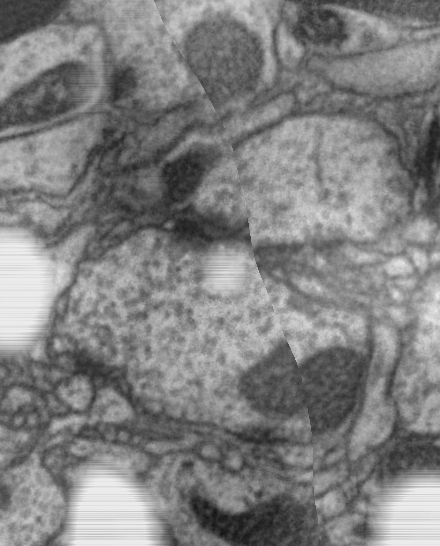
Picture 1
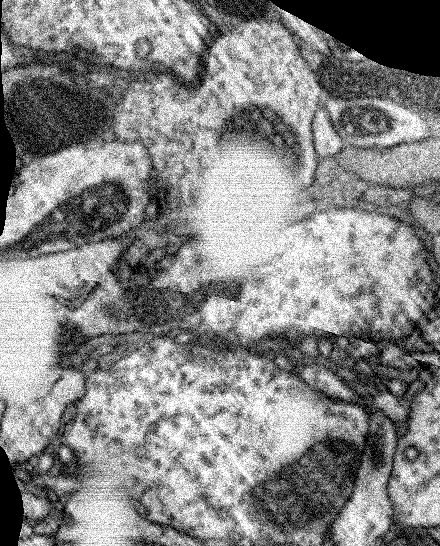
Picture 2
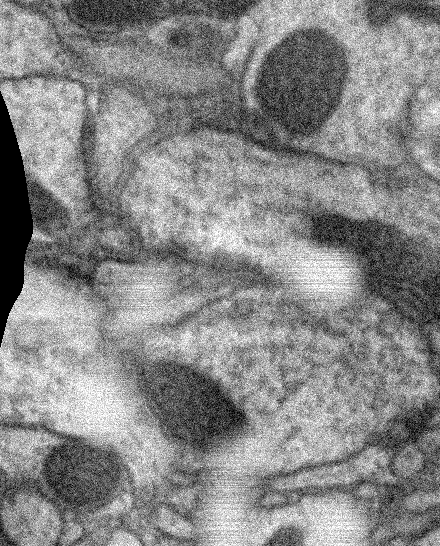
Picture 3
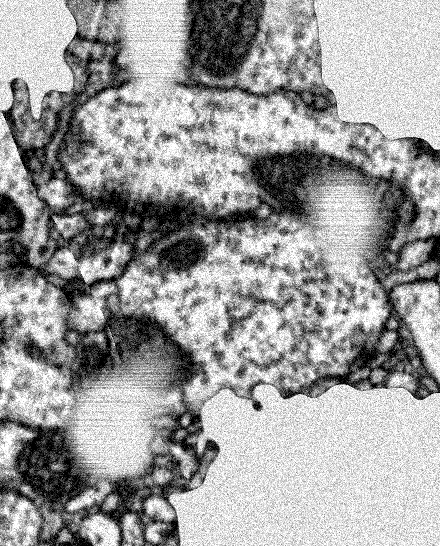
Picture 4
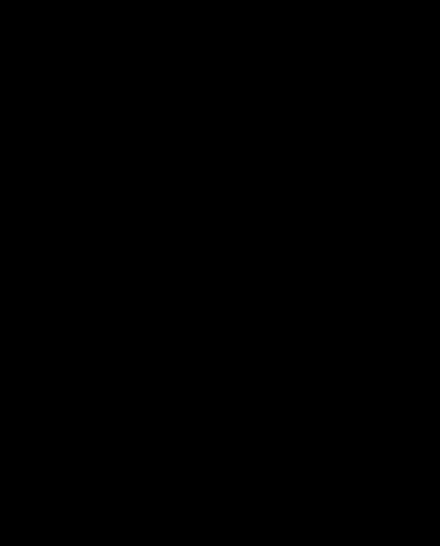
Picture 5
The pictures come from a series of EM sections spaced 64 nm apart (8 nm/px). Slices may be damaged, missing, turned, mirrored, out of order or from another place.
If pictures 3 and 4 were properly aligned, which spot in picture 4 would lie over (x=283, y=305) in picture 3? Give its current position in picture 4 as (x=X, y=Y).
(x=221, y=243)

